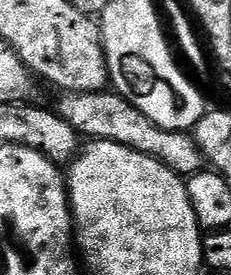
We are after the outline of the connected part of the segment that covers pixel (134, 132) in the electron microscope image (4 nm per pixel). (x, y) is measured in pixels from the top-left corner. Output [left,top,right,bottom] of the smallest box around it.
[54,89,202,177]

